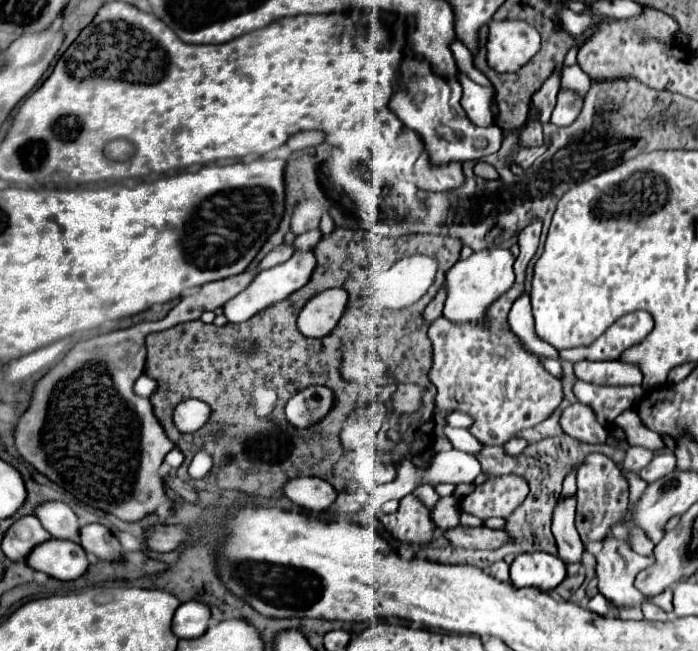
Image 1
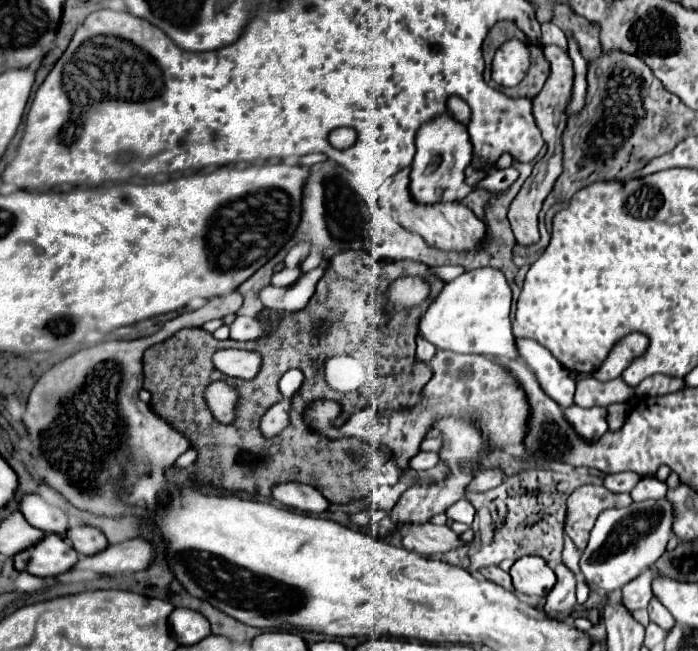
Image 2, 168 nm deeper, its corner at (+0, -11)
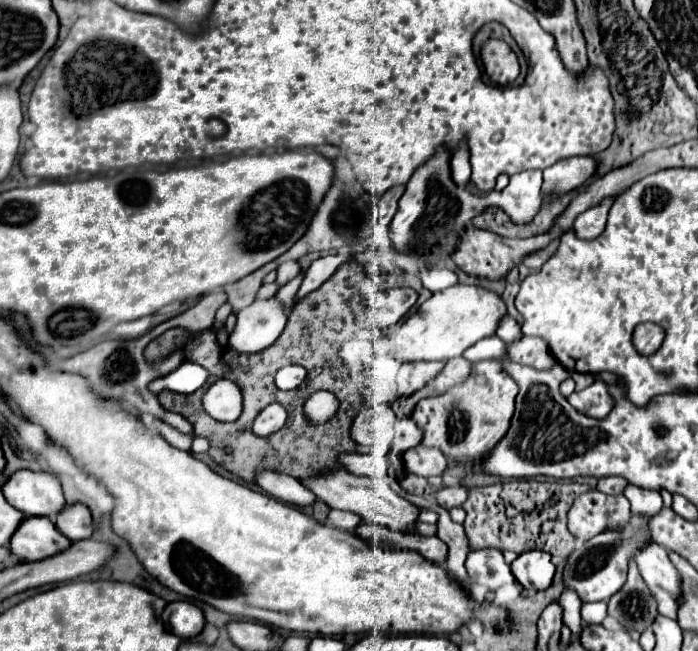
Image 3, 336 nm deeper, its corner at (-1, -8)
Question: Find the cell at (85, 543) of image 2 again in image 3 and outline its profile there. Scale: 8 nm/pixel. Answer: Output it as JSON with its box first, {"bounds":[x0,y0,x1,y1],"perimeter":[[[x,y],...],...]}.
{"bounds":[56,503,92,541],"perimeter":[[[82,503],[66,505],[56,515],[56,527],[64,533],[70,541],[80,541],[92,537],[92,515],[90,509]]]}

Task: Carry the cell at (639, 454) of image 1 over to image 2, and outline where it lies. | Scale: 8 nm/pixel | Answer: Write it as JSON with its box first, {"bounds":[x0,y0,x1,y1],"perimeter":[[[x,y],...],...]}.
{"bounds":[605,472,639,492],"perimeter":[[[621,472],[621,474],[607,474],[605,476],[605,488],[609,488],[611,492],[631,492],[633,486],[639,482],[639,474],[637,472]]]}

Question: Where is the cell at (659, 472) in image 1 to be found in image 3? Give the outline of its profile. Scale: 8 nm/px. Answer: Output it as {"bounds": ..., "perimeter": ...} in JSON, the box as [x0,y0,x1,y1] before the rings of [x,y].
{"bounds":[624,485,662,517],"perimeter":[[[628,485],[624,489],[624,497],[628,497],[634,515],[654,517],[662,509],[662,497],[658,491],[648,491],[648,489],[640,489],[636,485]]]}

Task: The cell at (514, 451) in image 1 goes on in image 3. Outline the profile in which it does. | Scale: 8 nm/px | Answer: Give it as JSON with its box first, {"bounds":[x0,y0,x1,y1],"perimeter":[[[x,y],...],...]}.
{"bounds":[430,483,468,509],"perimeter":[[[456,483],[452,487],[444,487],[444,489],[436,491],[436,493],[432,493],[430,497],[442,509],[452,509],[452,507],[460,507],[466,501],[468,493],[466,493],[466,487],[462,487],[462,485]]]}

